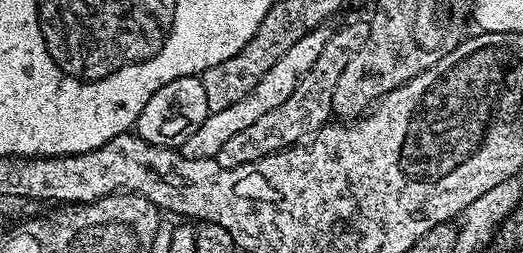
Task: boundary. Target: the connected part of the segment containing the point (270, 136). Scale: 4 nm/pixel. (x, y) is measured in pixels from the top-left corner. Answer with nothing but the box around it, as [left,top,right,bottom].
[215,19,369,169]

